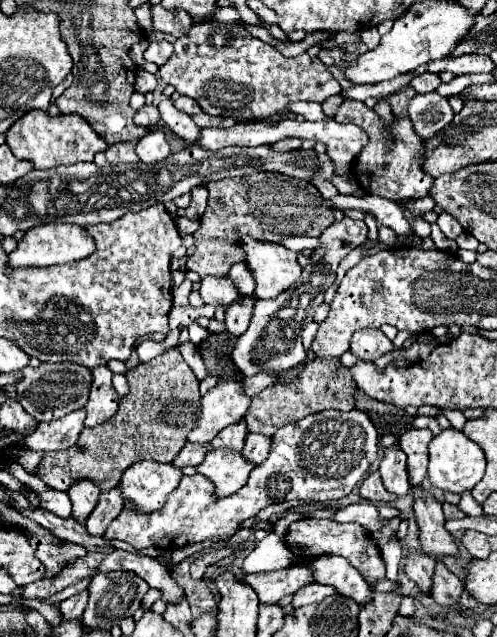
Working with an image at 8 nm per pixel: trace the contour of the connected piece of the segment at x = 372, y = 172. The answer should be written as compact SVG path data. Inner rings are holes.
M344 100L334 116L336 122L350 122L360 126L366 134L368 134L368 144L366 148L362 148L362 152L354 158L350 172L356 176L358 184L368 192L368 194L376 194L382 198L388 198L392 202L406 202L406 200L414 200L414 198L424 198L428 196L434 178L428 176L422 168L422 138L416 136L408 116L398 116L394 118L394 122L390 124L390 128L386 128L384 120L370 108L366 108L364 102L358 100ZM386 134L394 138L394 144L388 146L386 144Z

